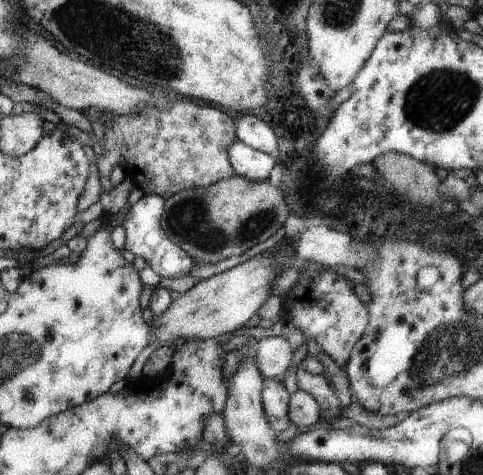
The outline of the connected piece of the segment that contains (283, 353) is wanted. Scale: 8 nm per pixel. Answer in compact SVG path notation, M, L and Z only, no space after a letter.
M269 336L256 344L256 366L265 378L275 379L285 375L293 359L290 343L280 336Z

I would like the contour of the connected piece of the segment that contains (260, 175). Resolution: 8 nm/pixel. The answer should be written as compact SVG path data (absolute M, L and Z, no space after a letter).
M239 141L229 147L229 158L237 175L253 179L254 182L270 179L270 172L276 166L276 160L272 156L268 156L264 151L256 152Z

